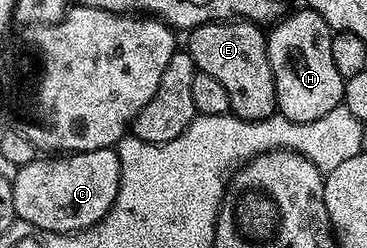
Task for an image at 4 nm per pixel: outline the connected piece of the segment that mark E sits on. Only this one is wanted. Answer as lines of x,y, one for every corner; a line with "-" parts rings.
247,19
235,21
221,21
218,23
203,23
200,27
191,28
186,44
188,56
194,61
197,71
210,73
214,81
222,84
226,89
226,97
230,97
231,114
240,119
265,119
277,110
276,86
274,85
274,73
270,69
270,57
268,56
268,40
263,26
249,23

